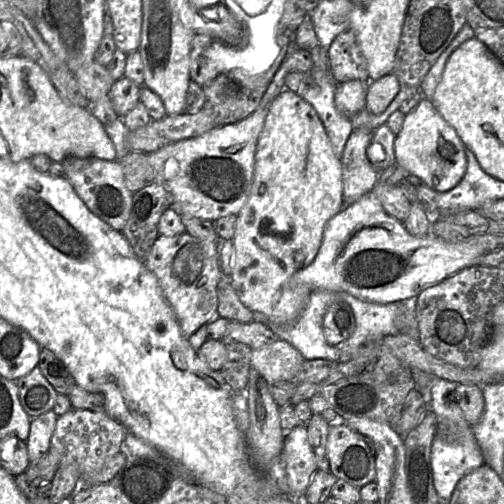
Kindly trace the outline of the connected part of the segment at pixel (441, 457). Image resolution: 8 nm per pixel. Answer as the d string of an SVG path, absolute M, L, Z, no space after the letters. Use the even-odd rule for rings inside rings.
M435 435L430 464L433 486L441 501L449 502L458 482L484 464L476 443L449 444Z

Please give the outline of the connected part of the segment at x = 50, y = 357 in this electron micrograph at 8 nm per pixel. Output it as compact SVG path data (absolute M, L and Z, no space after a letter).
M41 347L37 367L57 394L67 395L75 381L65 364L49 349Z

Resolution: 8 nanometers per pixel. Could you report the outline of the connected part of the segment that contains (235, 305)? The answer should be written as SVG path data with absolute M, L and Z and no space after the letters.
M222 275L217 284L217 318L221 317L230 321L249 323L256 319L256 314L247 308L239 299L232 285L231 276Z

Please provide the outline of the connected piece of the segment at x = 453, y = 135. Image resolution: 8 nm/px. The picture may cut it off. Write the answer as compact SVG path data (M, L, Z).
M423 97L418 105L405 114L401 131L395 136L396 164L408 173L422 179L428 187L438 192L446 192L453 189L462 179L466 167L466 147L460 140L455 129L442 117L433 103Z

